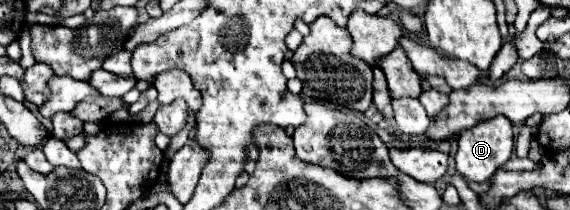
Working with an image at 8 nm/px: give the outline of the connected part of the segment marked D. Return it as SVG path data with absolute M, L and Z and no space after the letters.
M496 116L492 120L486 120L484 124L476 124L468 130L464 130L458 136L458 152L456 152L456 168L458 172L472 182L484 182L488 180L498 166L506 164L510 160L510 154L514 150L514 132L512 122L504 116Z

